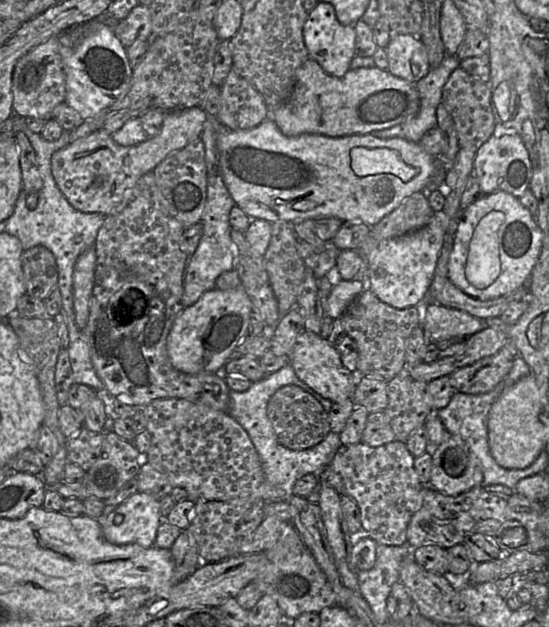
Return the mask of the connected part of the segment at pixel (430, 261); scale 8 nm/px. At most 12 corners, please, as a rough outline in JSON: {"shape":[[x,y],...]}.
{"shape":[[457,219],[381,241],[368,288],[397,309],[426,301]]}

